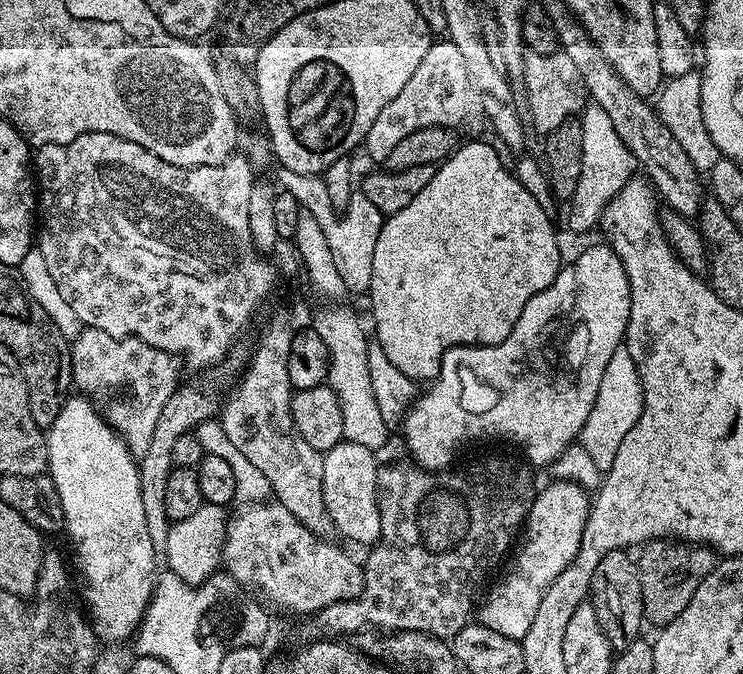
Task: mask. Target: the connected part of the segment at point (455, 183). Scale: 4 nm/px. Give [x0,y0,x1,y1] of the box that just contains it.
[370,140,562,382]

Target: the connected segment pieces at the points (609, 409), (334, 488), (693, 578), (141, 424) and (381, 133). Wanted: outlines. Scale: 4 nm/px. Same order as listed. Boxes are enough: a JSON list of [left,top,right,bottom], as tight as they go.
[[578,346,644,473],[322,439,380,546],[635,540,718,626],[70,327,177,457],[362,38,485,162]]

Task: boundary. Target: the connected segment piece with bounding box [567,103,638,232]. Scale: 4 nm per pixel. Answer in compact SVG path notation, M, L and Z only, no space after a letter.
M589 103L578 119L582 126L582 174L578 174L578 186L567 205L568 224L576 232L588 232L599 225L610 198L614 198L614 194L618 194L618 190L637 175L638 165L626 142L618 138L618 130L614 130L602 106Z

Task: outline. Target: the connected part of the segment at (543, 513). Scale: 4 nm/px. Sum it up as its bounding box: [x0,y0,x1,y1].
[478,479,589,641]

